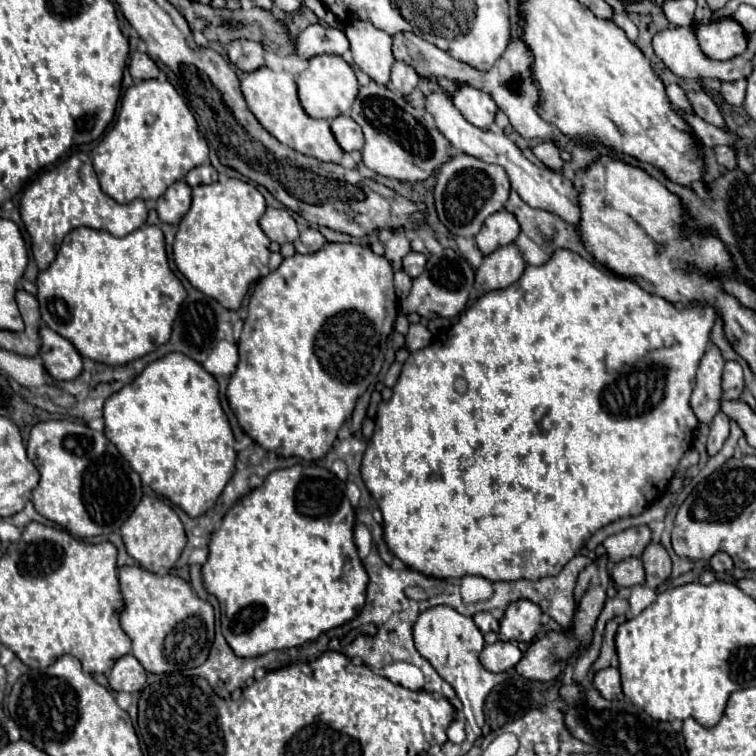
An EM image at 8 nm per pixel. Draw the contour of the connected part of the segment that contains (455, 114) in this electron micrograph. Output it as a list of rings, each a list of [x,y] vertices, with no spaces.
[[[435,91],[435,93],[429,93],[425,97],[425,109],[427,113],[433,117],[437,129],[463,153],[471,155],[471,157],[477,157],[481,161],[487,161],[487,163],[495,163],[495,165],[501,165],[507,175],[509,175],[509,181],[511,181],[511,187],[519,193],[519,197],[531,205],[531,207],[537,207],[537,209],[543,209],[543,211],[549,211],[557,217],[561,217],[563,221],[567,221],[569,225],[577,227],[579,221],[581,221],[581,211],[579,211],[579,191],[577,187],[573,185],[573,181],[569,183],[567,177],[563,177],[561,173],[555,173],[555,171],[547,171],[545,167],[537,167],[533,165],[529,159],[523,157],[521,149],[511,141],[507,139],[501,131],[479,131],[479,127],[471,125],[461,113],[459,109],[453,105],[451,97],[443,91]]]

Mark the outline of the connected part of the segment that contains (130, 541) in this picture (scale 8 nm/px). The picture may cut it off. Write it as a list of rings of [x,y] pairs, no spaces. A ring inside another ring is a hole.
[[[143,497],[139,501],[139,505],[131,513],[131,517],[123,523],[121,537],[123,537],[127,553],[143,569],[147,569],[151,573],[155,573],[155,571],[159,571],[163,567],[171,569],[175,565],[175,561],[179,559],[185,543],[187,543],[183,523],[175,515],[175,511],[169,505],[165,505],[161,499],[157,499],[157,497]]]

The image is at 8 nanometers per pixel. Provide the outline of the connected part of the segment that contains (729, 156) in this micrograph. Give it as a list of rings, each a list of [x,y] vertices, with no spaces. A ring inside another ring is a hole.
[[[719,145],[719,147],[715,147],[713,151],[715,151],[717,161],[719,161],[723,167],[727,167],[727,169],[735,169],[735,167],[737,167],[737,157],[735,157],[735,153],[733,153],[731,147]]]

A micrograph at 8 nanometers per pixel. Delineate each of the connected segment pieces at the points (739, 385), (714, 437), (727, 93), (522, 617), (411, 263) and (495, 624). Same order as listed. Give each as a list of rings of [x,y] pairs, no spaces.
[[[727,361],[723,369],[723,393],[727,399],[737,399],[743,391],[743,369],[737,361]]]
[[[719,411],[711,423],[711,433],[709,433],[709,441],[707,441],[707,455],[709,457],[713,457],[721,451],[727,435],[729,435],[729,419]]]
[[[739,79],[739,81],[733,81],[733,83],[721,83],[721,95],[723,99],[729,103],[729,105],[741,105],[743,99],[745,99],[745,85],[747,81],[745,79]]]
[[[519,599],[513,601],[505,617],[501,619],[501,639],[503,641],[525,641],[529,643],[541,627],[541,609],[529,601],[529,599]]]
[[[411,251],[411,253],[403,259],[403,271],[405,271],[411,279],[417,279],[417,277],[425,271],[425,263],[427,263],[427,257],[425,257],[423,253]]]
[[[477,613],[477,615],[473,615],[473,619],[481,633],[487,633],[487,631],[497,633],[499,631],[499,621],[491,613]]]

